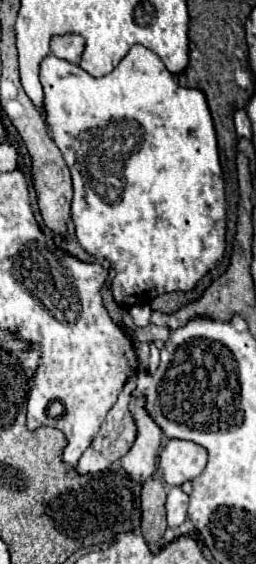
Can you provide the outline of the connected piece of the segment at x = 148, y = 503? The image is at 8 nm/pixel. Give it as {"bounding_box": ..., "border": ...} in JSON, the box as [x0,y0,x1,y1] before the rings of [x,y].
{"bounding_box":[140,479,166,543],"border":[[[148,479],[142,485],[142,497],[140,497],[140,507],[142,507],[142,519],[140,519],[140,529],[142,535],[148,543],[156,543],[162,539],[166,531],[166,491],[164,491],[164,481],[160,479]]]}

